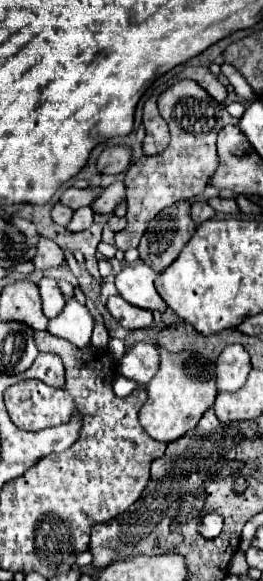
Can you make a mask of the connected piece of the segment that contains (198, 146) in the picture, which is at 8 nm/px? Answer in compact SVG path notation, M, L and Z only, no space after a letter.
M183 79L175 85L171 85L165 93L159 97L159 113L169 125L171 143L169 147L159 155L143 155L139 161L135 161L127 175L127 227L119 233L115 233L115 247L121 251L127 251L131 247L139 245L139 239L143 237L149 221L163 211L165 207L171 207L173 203L181 199L193 199L195 195L203 193L207 187L211 175L215 173L219 159L215 149L217 133L221 131L221 105L197 83Z

